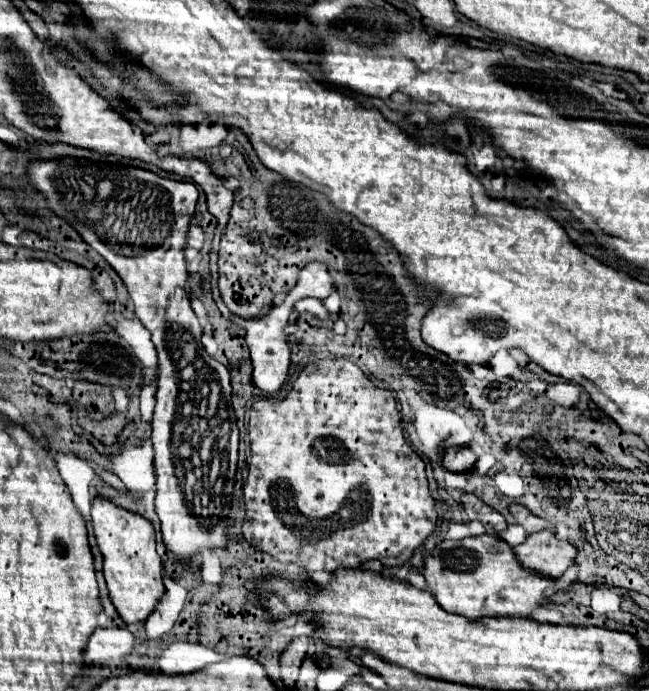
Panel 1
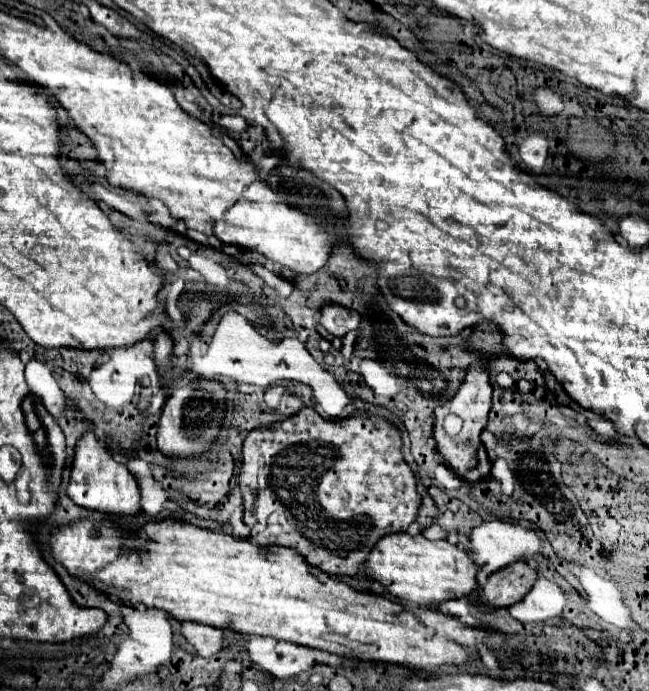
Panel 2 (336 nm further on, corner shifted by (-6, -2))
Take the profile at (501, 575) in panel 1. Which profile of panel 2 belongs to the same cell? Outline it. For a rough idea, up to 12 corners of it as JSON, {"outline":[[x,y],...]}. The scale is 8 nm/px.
{"outline":[[384,535],[366,575],[406,605],[478,587],[478,565],[446,539]]}

